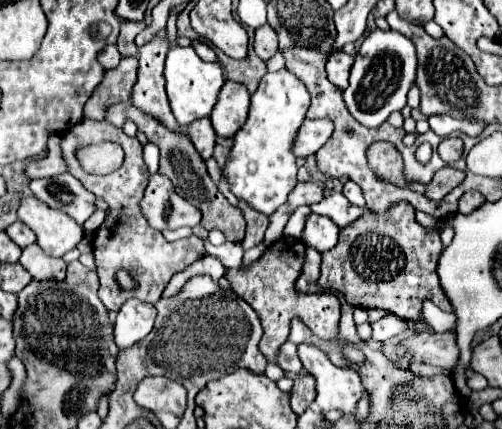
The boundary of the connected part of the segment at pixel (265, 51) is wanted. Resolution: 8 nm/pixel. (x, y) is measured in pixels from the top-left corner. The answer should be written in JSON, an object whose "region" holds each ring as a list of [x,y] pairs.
{"region":[[[265,24],[265,26],[261,26],[261,28],[255,30],[253,48],[255,48],[255,54],[261,60],[269,60],[279,50],[277,48],[277,34],[275,34],[275,30],[269,24]]]}

